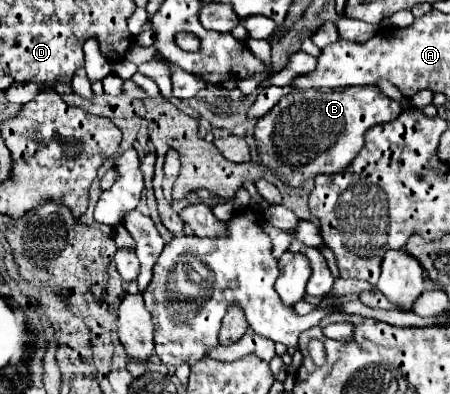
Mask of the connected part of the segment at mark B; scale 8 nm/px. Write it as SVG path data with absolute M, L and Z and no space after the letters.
M320 87L284 95L266 115L258 117L254 139L258 157L280 181L302 189L308 179L336 175L364 147L364 133L380 123L394 121L404 109L374 87Z

